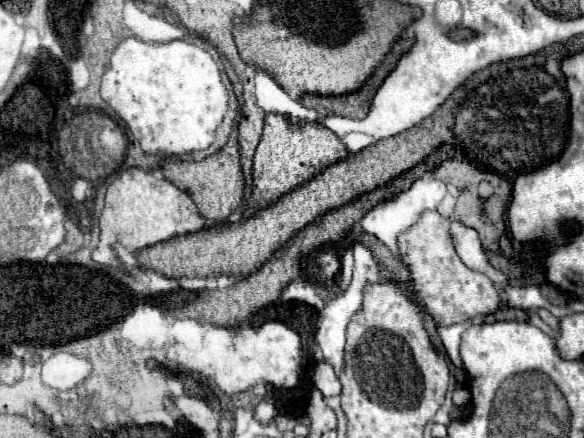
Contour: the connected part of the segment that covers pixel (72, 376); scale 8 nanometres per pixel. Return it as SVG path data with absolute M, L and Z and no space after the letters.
M67 352L55 354L43 364L43 382L57 390L71 390L79 382L83 382L91 372L89 360L81 356L73 356Z

